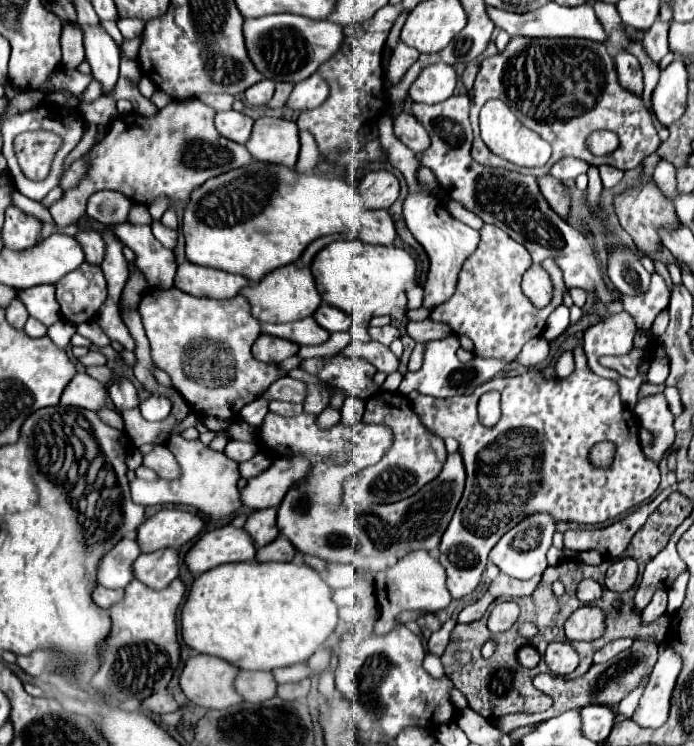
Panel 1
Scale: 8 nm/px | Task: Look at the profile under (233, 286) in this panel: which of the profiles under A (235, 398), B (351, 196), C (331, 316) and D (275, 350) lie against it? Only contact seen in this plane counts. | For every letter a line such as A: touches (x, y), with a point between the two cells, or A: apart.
A: touches (203, 296)
B: touches (221, 269)
C: apart
D: apart

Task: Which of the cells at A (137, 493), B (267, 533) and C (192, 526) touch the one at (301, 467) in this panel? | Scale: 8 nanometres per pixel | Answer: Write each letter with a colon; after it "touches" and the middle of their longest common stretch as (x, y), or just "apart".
A: touches (240, 499)
B: touches (263, 508)
C: apart

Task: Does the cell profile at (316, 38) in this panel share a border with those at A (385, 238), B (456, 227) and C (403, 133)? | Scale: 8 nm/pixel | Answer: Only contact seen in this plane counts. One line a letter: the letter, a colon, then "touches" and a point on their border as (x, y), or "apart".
A: apart
B: apart
C: apart

